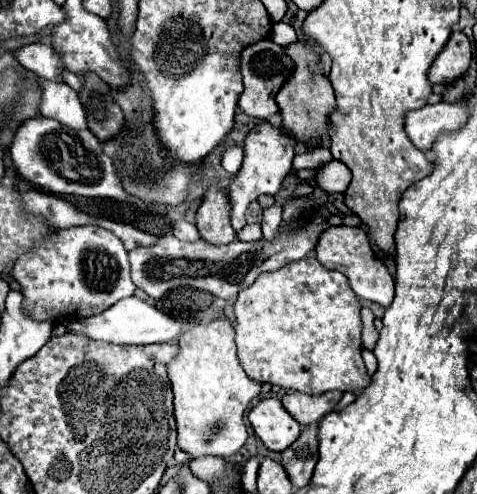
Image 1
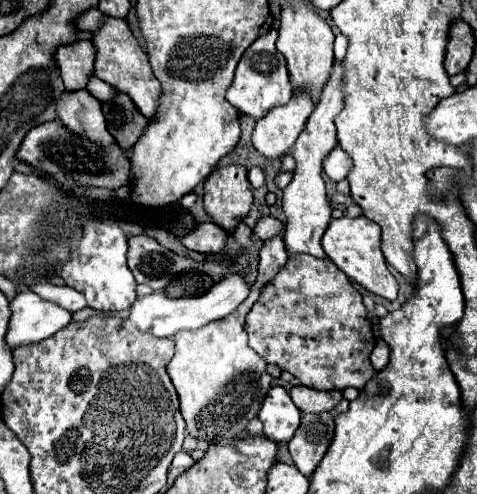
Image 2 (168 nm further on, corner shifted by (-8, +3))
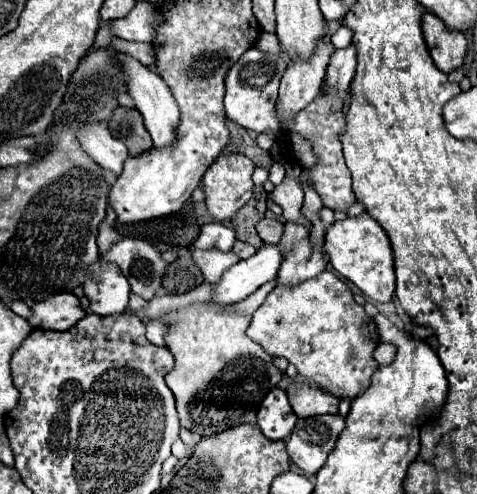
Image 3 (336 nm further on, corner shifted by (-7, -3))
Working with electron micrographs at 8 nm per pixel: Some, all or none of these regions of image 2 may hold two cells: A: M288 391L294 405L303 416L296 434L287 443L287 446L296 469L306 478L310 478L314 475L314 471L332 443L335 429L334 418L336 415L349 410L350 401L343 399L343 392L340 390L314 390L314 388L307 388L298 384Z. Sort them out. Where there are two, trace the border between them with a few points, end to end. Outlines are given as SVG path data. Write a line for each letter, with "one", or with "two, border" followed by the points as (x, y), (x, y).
A: two, border (343, 399), (332, 409), (319, 413), (305, 413), (303, 415)

